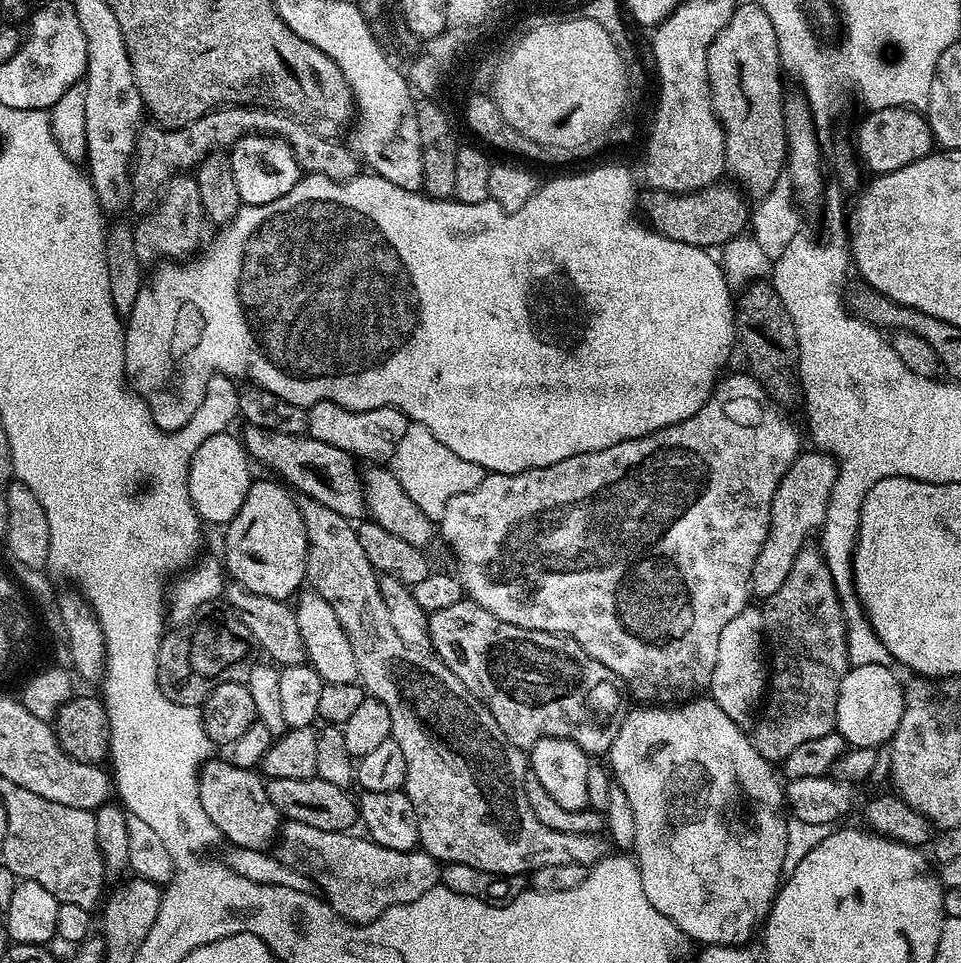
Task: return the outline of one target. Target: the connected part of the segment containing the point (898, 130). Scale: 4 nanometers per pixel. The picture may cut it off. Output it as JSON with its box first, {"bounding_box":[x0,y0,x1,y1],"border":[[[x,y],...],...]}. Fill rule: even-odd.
{"bounding_box":[854,108,934,174],"border":[[[877,108],[867,115],[856,132],[854,148],[858,153],[859,163],[867,171],[869,168],[869,173],[883,174],[902,170],[902,166],[910,166],[910,162],[918,162],[918,158],[926,158],[934,150],[928,117],[917,109]]]}

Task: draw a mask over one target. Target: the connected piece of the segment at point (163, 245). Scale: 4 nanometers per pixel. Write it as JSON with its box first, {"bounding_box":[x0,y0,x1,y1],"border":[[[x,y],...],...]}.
{"bounding_box":[133,174,206,265],"border":[[[188,174],[173,176],[164,185],[162,195],[152,211],[141,220],[144,221],[135,225],[133,234],[134,250],[137,251],[141,265],[180,262],[191,257],[201,247],[200,239],[204,236],[204,224],[206,225],[198,182]]]}

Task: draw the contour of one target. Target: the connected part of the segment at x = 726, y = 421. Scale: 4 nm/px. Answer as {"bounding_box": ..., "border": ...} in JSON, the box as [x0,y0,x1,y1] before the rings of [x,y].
{"bounding_box":[438,374,802,706],"border":[[[751,374],[727,376],[725,375],[717,383],[716,387],[713,388],[712,396],[702,406],[702,410],[698,410],[698,414],[694,414],[674,426],[663,428],[657,432],[651,432],[648,436],[643,436],[637,440],[618,442],[606,450],[587,452],[586,454],[578,454],[577,456],[568,455],[562,462],[551,464],[545,468],[527,468],[527,470],[518,474],[489,472],[482,478],[482,486],[474,486],[472,492],[458,494],[454,498],[450,498],[450,502],[446,502],[446,510],[440,515],[438,521],[438,536],[441,541],[444,539],[448,543],[449,550],[456,555],[457,570],[455,569],[455,571],[458,573],[461,589],[467,593],[475,604],[482,606],[482,610],[490,610],[490,614],[494,614],[494,618],[502,618],[502,622],[510,622],[510,626],[522,626],[526,630],[553,632],[555,636],[569,636],[571,640],[578,642],[578,646],[586,655],[598,662],[602,662],[602,666],[610,669],[613,676],[623,681],[626,688],[626,683],[628,683],[628,688],[632,691],[633,698],[636,699],[633,701],[639,702],[641,705],[679,706],[693,698],[699,697],[707,689],[710,678],[714,674],[714,662],[718,659],[718,637],[722,635],[722,630],[729,624],[730,618],[734,618],[734,614],[738,614],[742,609],[749,607],[752,571],[754,570],[754,562],[762,550],[762,542],[766,542],[766,534],[770,526],[770,506],[774,502],[774,494],[778,490],[778,486],[782,482],[786,470],[790,470],[790,466],[800,457],[802,451],[800,432],[796,429],[795,422],[784,413],[787,411],[781,405],[777,404],[768,396],[767,390],[761,386],[759,381]]]}

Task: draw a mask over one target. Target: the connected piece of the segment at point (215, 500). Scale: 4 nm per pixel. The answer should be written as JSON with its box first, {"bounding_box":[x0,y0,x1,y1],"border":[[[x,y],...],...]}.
{"bounding_box":[188,431,254,526],"border":[[[231,431],[214,434],[194,450],[194,458],[188,471],[188,489],[190,498],[205,525],[220,524],[227,526],[234,514],[242,510],[242,502],[246,502],[246,490],[252,484],[254,473],[248,469],[250,457],[244,448],[243,439],[239,435],[232,436]]]}

